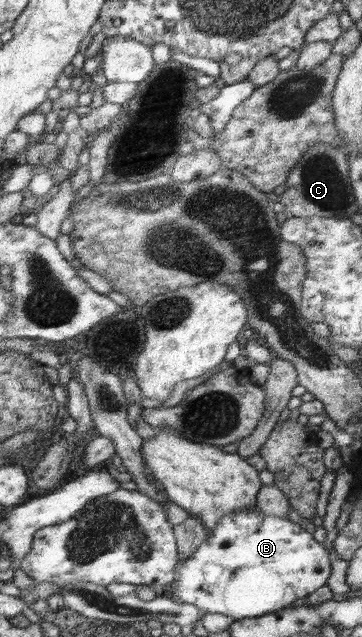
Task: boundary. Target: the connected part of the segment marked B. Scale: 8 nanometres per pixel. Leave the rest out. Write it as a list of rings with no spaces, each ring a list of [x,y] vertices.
[[[259,510],[241,511],[225,515],[220,524],[209,531],[208,537],[185,562],[178,564],[176,578],[172,580],[169,596],[175,600],[194,604],[201,611],[224,614],[230,619],[241,620],[264,614],[276,613],[291,607],[299,598],[305,598],[327,585],[331,574],[327,550],[315,542],[309,532],[289,518],[267,516]]]

